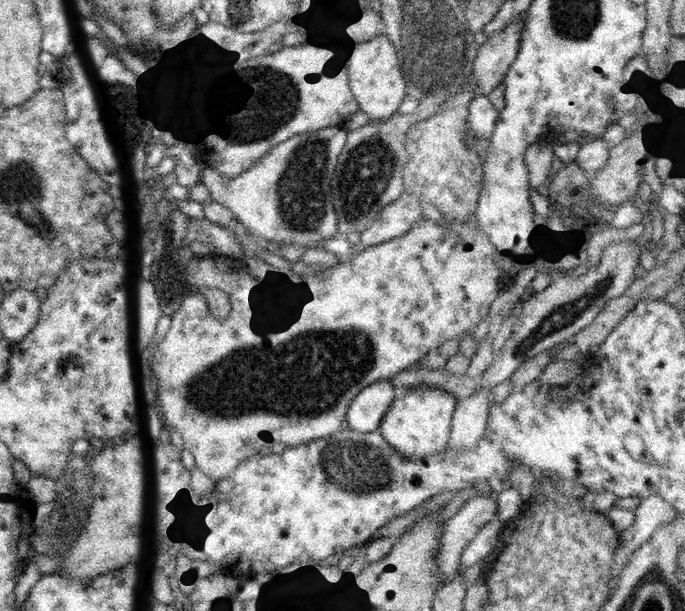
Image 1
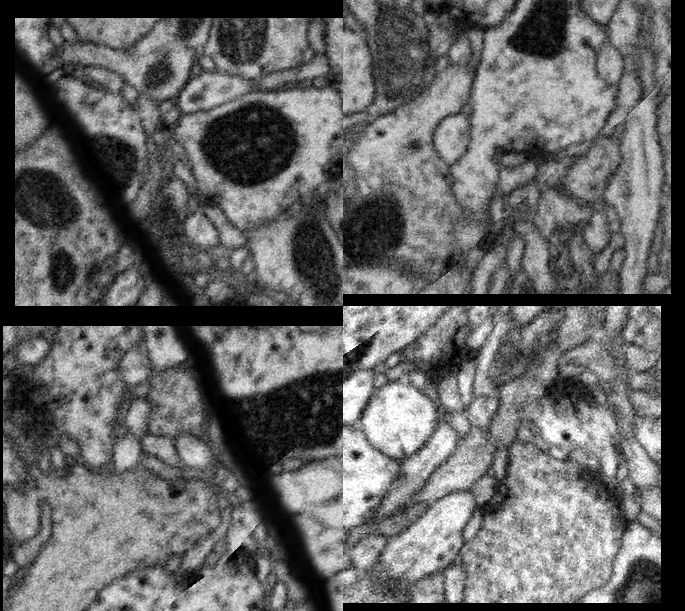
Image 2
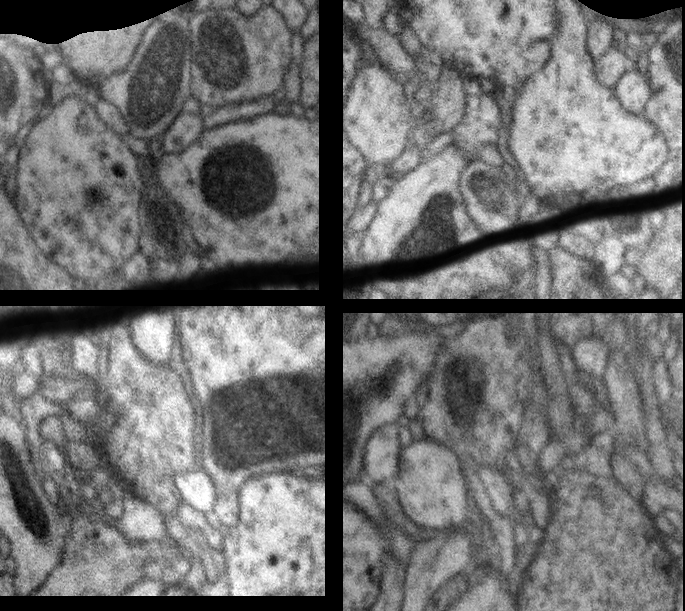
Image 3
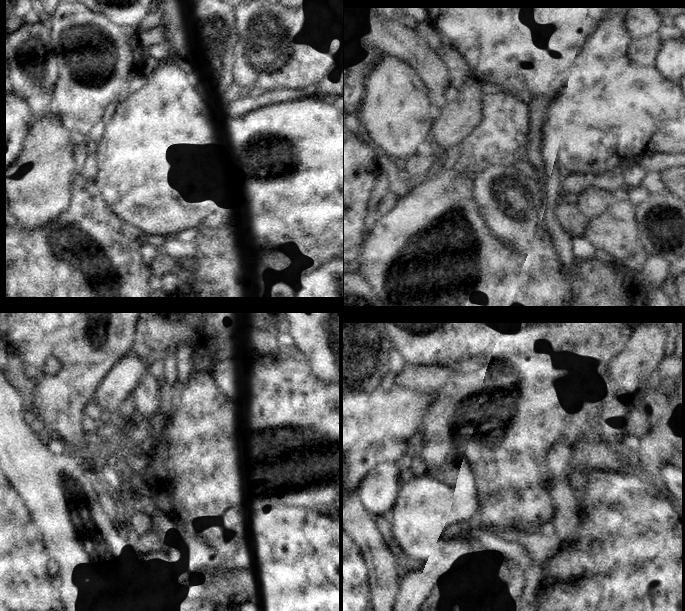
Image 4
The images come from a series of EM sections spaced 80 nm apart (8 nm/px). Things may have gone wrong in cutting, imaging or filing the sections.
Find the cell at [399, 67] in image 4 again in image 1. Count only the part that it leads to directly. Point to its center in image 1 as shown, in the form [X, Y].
[375, 80]

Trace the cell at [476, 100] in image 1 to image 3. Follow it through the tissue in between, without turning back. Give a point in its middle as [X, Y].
[492, 198]

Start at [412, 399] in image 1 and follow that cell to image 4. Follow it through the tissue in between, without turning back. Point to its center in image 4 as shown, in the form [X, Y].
[429, 523]

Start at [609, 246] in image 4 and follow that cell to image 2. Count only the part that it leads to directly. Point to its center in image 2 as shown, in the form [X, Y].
[589, 174]

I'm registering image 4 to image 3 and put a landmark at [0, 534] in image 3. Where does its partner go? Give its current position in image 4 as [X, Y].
[51, 552]

